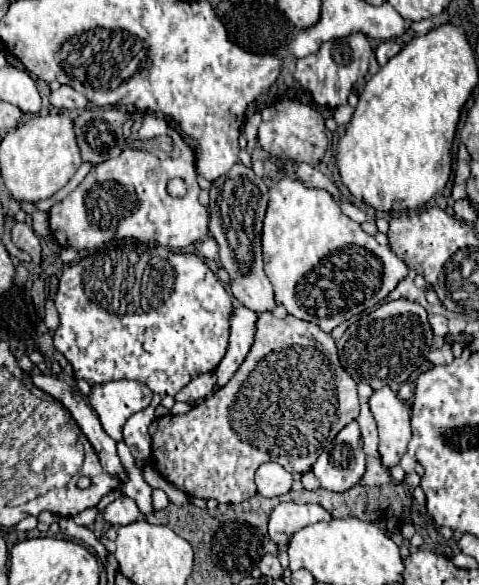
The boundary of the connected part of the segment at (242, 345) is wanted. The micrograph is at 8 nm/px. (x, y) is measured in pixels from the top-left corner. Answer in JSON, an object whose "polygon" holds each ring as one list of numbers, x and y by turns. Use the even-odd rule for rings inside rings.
{"polygon":[[239,306,233,310,229,321,229,348,227,348,225,358,221,360,221,364,215,370,219,388,223,388,233,378,237,368,243,364,243,360,253,344,253,334,255,334,255,312,253,310]]}

